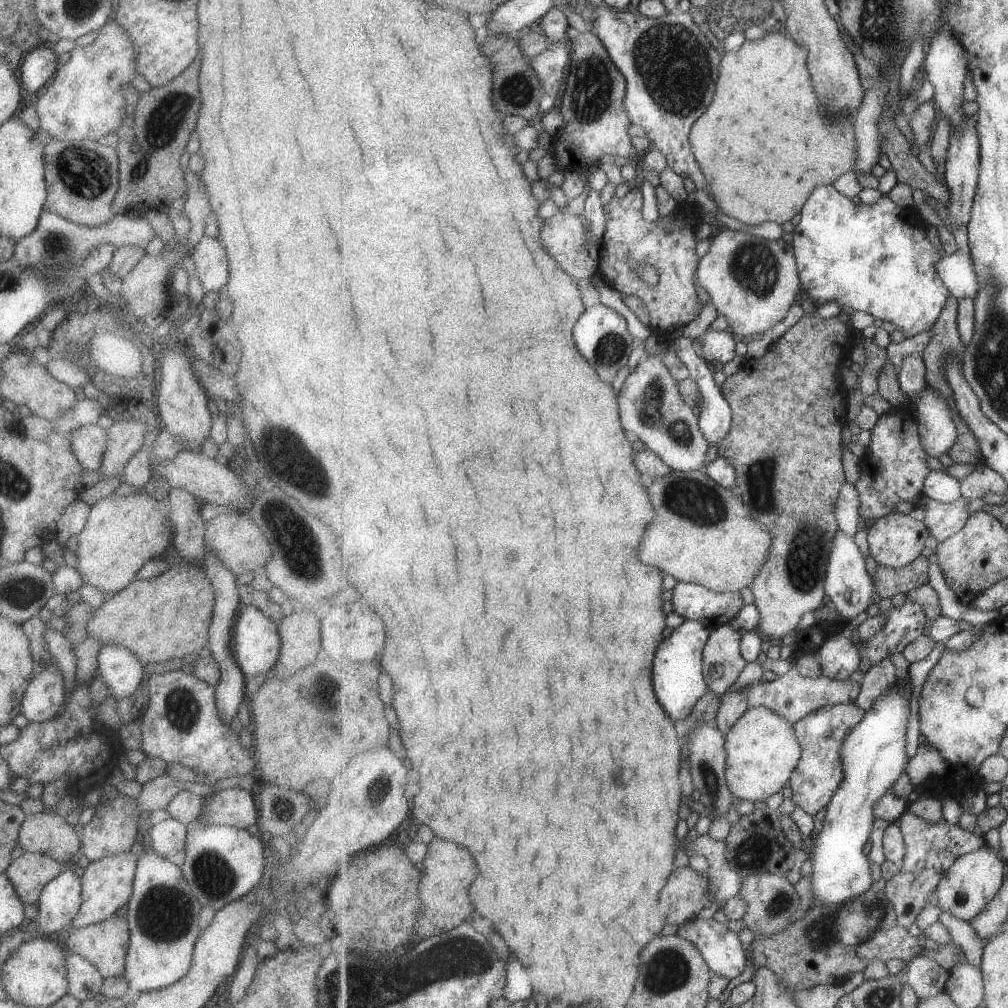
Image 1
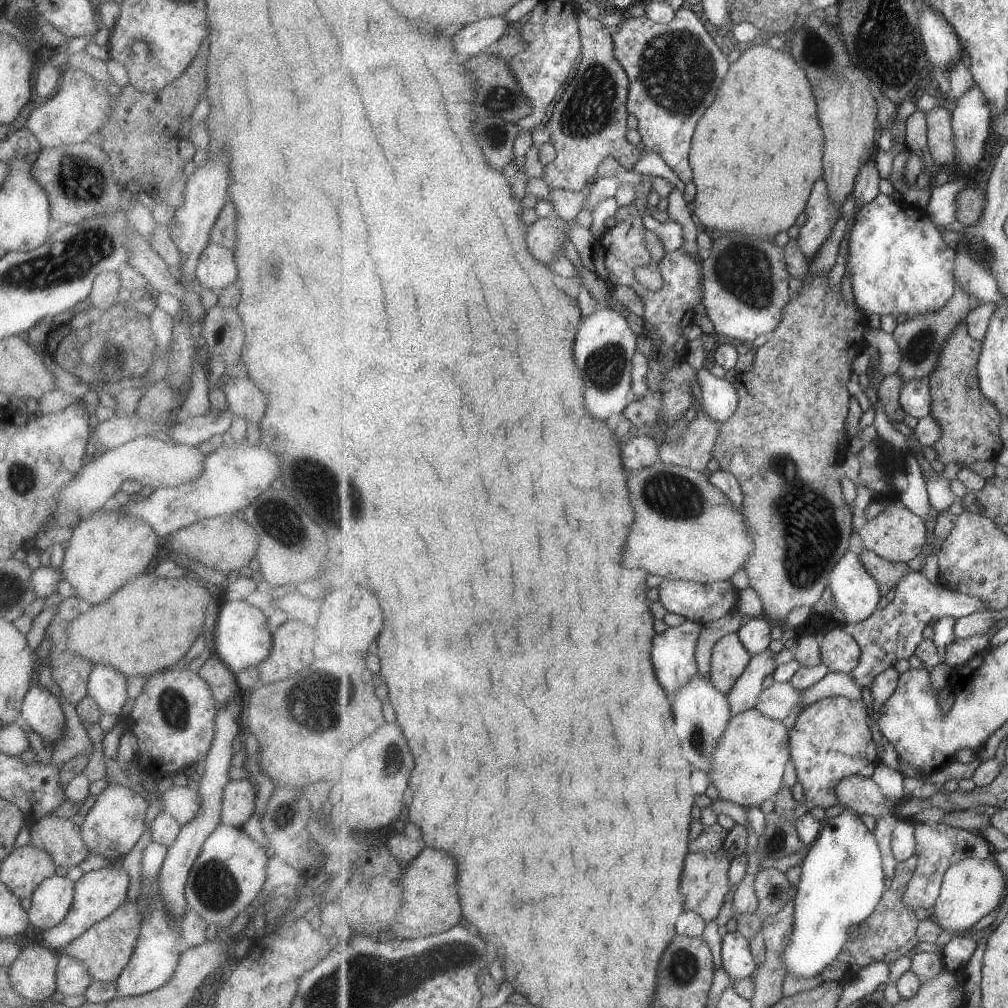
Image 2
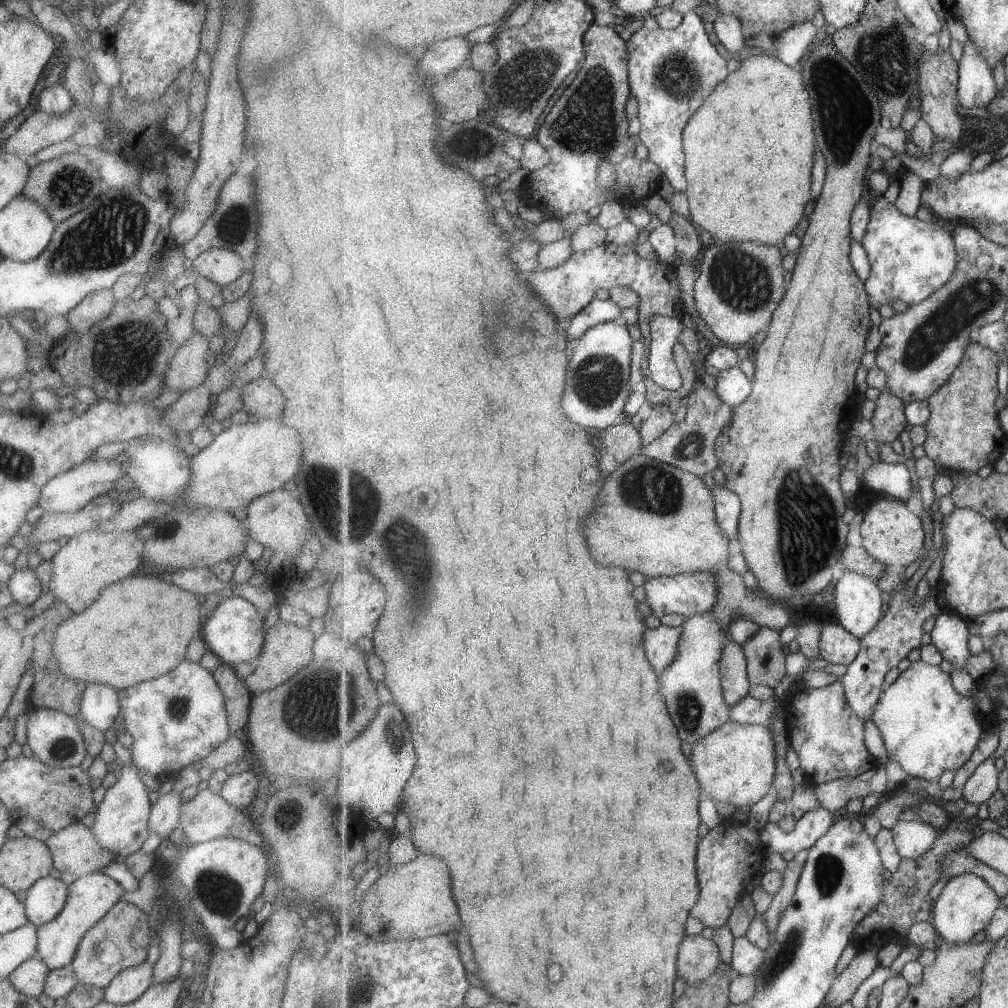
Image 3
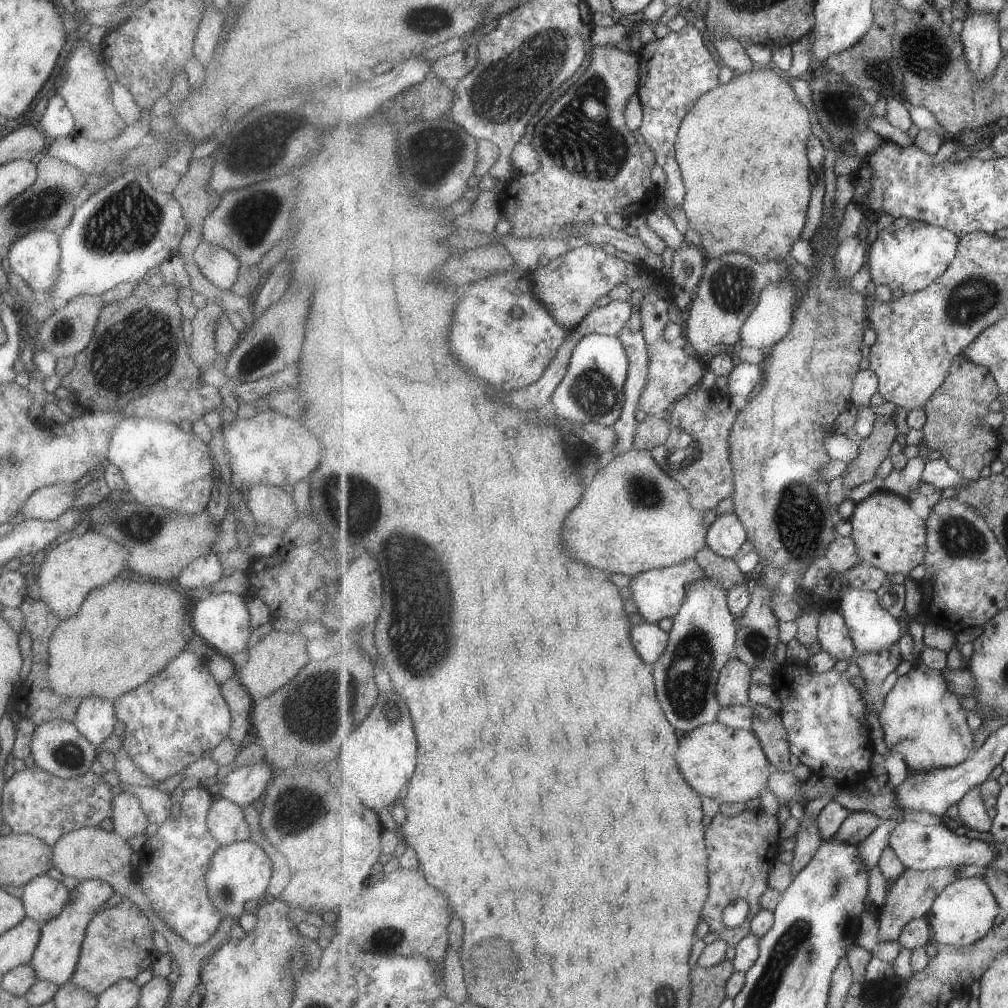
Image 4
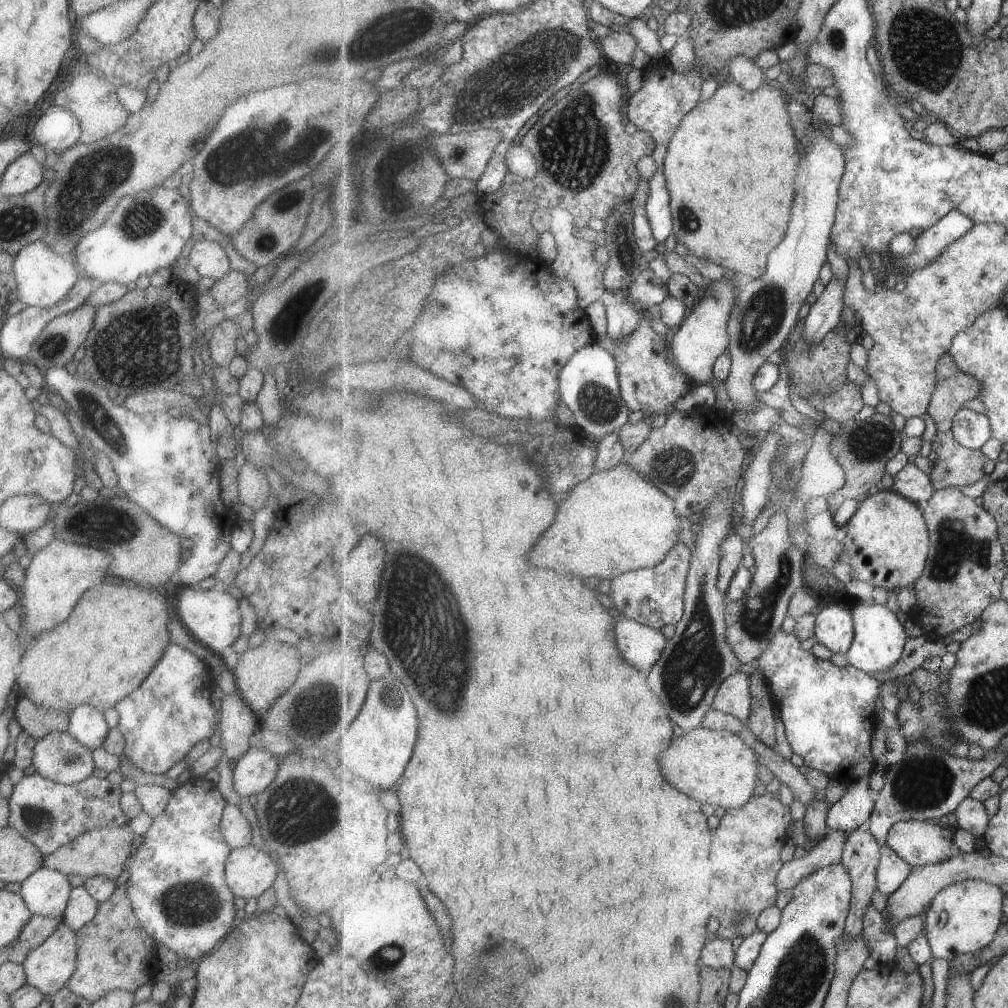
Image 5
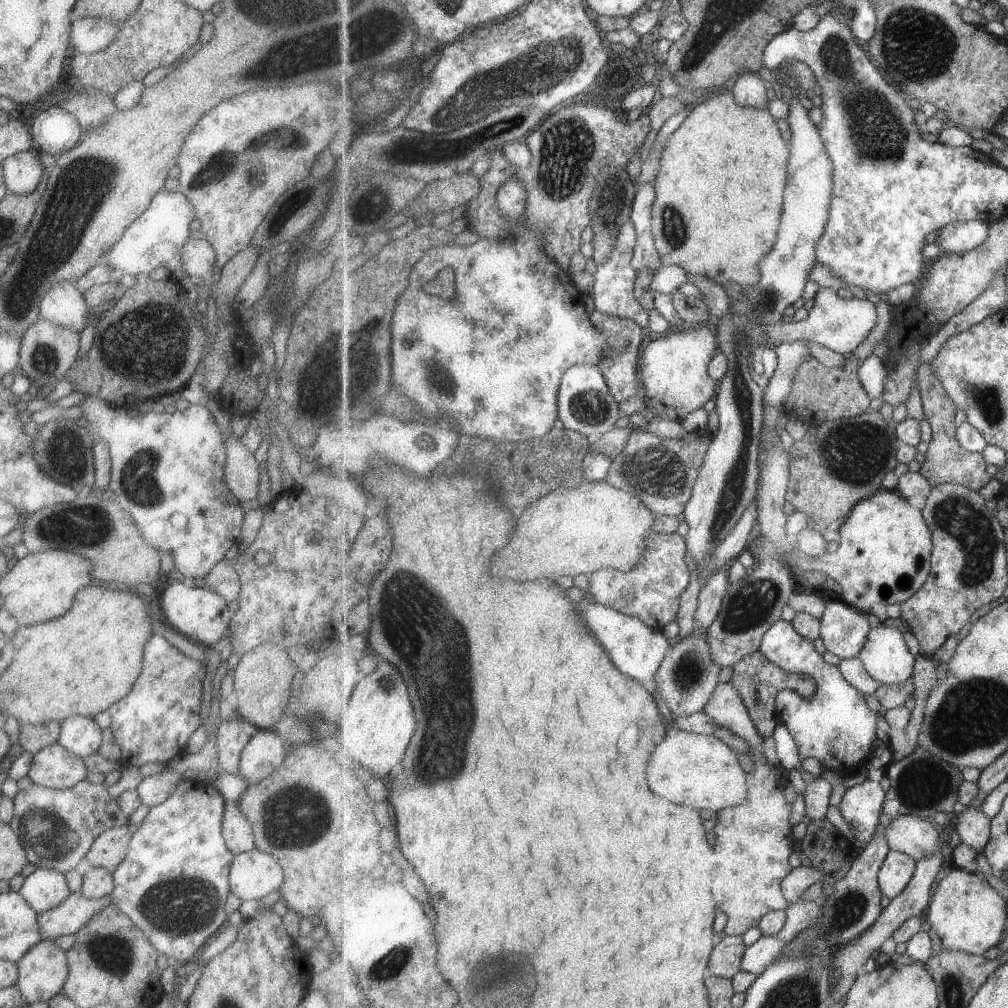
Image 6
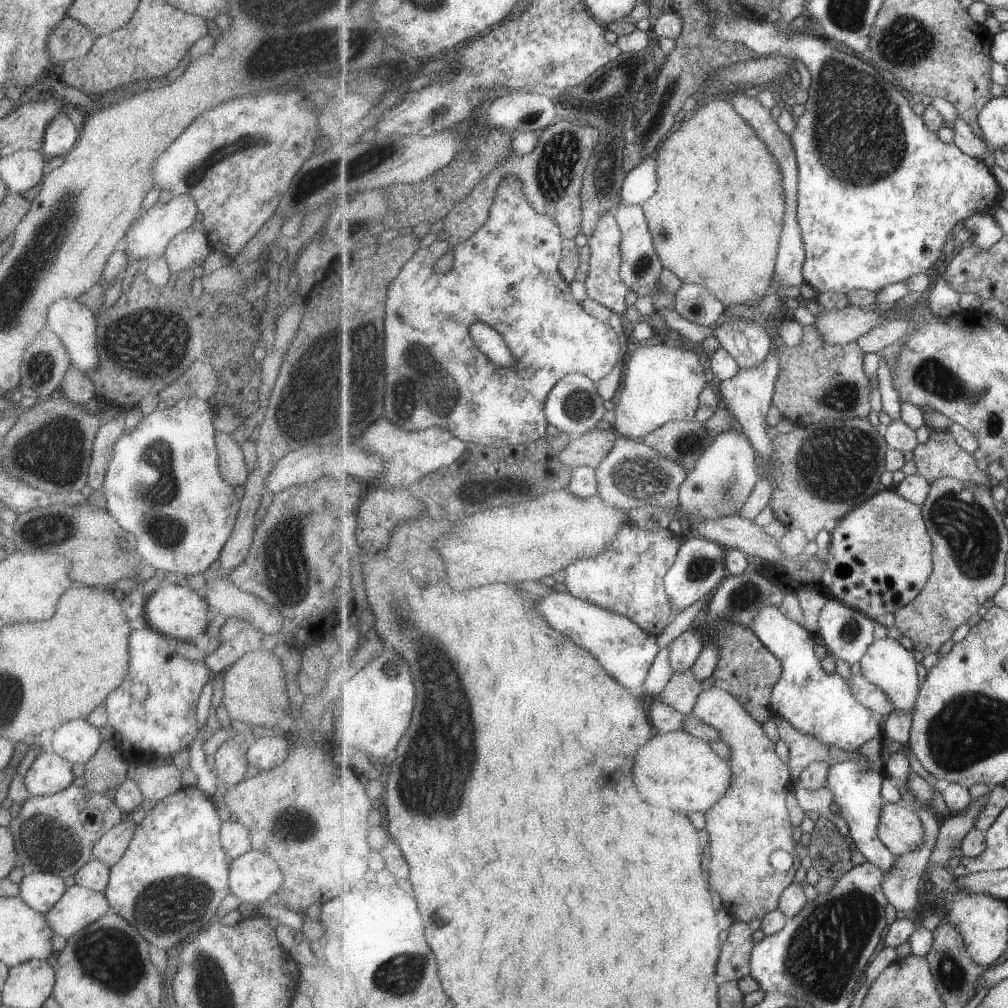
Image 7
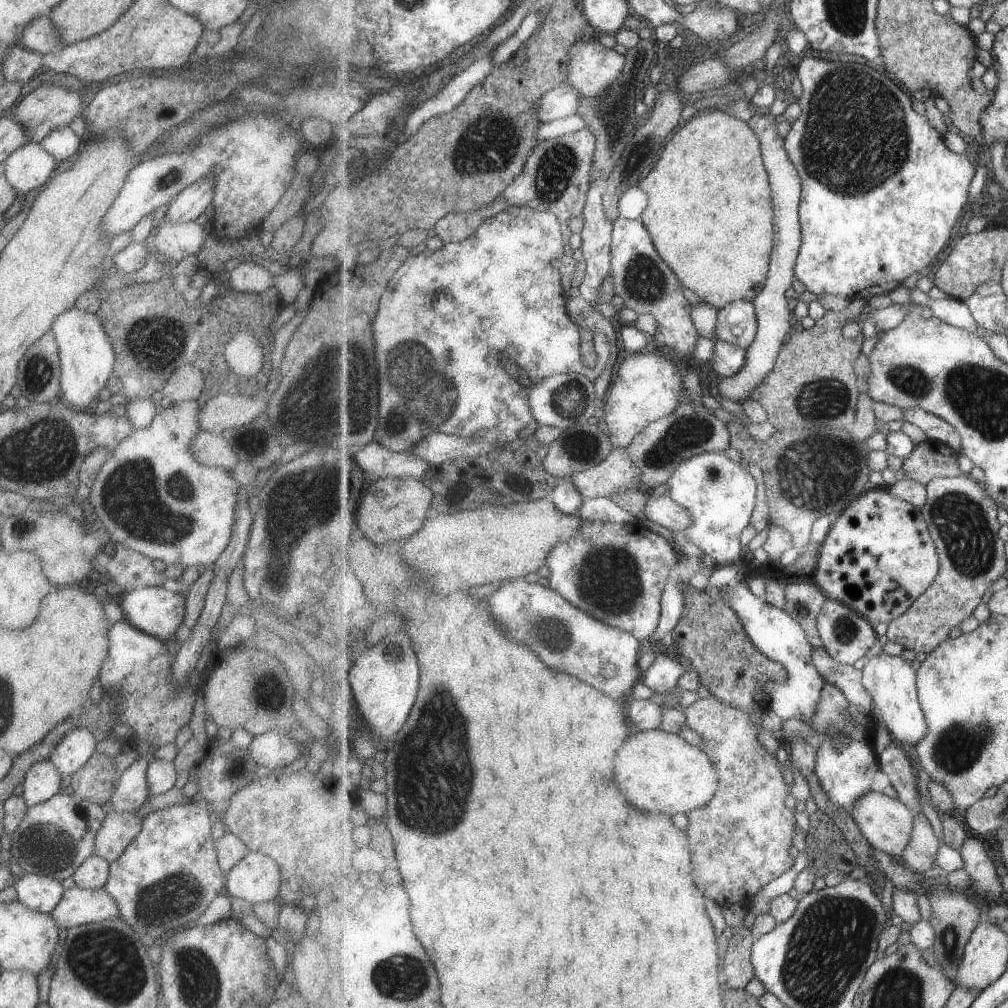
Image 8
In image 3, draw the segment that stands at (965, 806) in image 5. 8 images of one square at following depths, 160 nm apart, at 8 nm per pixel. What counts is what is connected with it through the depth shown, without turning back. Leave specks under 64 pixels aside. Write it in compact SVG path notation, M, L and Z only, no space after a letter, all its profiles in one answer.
M991 756L980 764L967 784L962 787L964 790L963 804L978 806L983 802L988 802L992 794L995 794L1001 787L1001 772L995 766L995 759L995 756Z

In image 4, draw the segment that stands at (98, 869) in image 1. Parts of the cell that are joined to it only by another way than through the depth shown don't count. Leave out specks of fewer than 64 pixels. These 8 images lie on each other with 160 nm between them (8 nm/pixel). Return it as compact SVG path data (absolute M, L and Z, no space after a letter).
M87 879L77 883L71 892L70 901L55 918L40 925L39 938L30 960L31 968L39 981L63 984L75 970L86 926L92 916L105 907L105 902L114 893L109 884L99 879Z

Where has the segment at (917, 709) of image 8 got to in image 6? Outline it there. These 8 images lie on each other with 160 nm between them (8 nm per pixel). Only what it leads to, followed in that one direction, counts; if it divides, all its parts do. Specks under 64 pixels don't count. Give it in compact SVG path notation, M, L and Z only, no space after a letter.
M879 623L871 629L865 648L858 654L868 674L879 684L903 684L913 677L915 655L899 628Z

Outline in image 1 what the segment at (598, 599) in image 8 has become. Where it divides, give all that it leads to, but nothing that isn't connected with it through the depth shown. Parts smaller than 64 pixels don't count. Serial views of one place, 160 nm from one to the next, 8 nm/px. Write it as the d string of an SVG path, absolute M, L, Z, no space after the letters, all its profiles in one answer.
M680 583L671 599L675 612L685 620L699 621L712 630L730 623L746 605L739 591L719 593L697 583Z

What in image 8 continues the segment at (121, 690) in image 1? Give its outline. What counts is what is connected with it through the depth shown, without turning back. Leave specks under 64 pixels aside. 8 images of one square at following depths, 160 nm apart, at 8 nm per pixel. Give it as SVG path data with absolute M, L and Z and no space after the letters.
M78 725L60 738L48 759L60 776L72 775L95 752L96 743L89 730Z

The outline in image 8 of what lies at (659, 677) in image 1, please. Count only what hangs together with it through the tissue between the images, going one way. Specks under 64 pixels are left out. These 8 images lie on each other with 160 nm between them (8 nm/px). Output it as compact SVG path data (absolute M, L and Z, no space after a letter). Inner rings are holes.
M524 579L513 580L511 584L501 586L489 598L489 606L491 606L491 612L495 614L495 618L501 620L503 626L509 630L509 636L513 636L519 642L533 648L533 652L537 652L539 658L543 658L543 662L547 662L555 670L575 674L577 678L585 680L587 684L591 684L591 686L595 686L595 688L599 688L599 690L603 690L608 695L620 700L626 699L631 694L637 680L639 682L643 680L643 673L639 670L639 657L644 650L645 642L641 642L632 632L605 624L598 618L593 618L591 614L583 612L581 608L577 608L565 600L563 596L559 596L559 592L554 588L545 587L539 583L530 584ZM605 662L610 662L615 666L616 671L612 677L603 676L603 664Z

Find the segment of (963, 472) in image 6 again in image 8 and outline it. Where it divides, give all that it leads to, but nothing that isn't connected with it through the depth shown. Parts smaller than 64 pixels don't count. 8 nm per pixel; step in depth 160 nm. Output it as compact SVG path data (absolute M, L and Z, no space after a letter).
M931 438L916 445L915 450L903 460L907 479L928 485L937 477L956 477L961 474L958 453L951 446Z

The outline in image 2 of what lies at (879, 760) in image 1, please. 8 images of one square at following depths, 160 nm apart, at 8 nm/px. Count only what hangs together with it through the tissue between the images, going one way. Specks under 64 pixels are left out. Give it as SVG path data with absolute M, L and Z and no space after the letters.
M845 808L838 815L831 817L814 844L808 847L801 864L800 881L795 888L796 915L791 944L784 952L786 969L795 976L817 976L828 965L834 962L847 945L851 928L861 924L878 907L885 894L884 860L878 838L871 832L861 814Z

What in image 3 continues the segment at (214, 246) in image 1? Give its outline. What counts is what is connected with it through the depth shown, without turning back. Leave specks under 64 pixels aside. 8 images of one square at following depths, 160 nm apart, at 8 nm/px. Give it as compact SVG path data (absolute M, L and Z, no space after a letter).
M208 248L192 260L194 272L224 287L244 274L243 258L233 250Z

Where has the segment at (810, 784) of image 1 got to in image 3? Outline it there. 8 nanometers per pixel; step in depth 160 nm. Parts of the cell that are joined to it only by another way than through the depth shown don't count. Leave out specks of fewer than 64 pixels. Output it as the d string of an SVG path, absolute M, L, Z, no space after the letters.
M800 679L781 706L787 712L790 742L800 756L807 782L820 785L835 779L855 778L879 766L865 744L865 722L850 705L840 680L824 687L807 688Z

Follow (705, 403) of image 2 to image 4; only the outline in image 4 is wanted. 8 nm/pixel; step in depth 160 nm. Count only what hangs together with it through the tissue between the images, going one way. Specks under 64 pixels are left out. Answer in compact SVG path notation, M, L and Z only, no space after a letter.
M740 362L728 376L727 391L733 399L741 401L749 397L757 384L765 380L763 364Z

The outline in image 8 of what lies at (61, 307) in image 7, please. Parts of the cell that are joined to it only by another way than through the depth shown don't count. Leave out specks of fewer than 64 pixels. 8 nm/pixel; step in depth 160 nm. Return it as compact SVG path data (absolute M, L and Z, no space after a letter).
M74 306L58 314L50 326L58 346L60 360L60 392L58 397L70 407L79 410L93 404L99 389L111 374L113 350L100 320L93 314Z

